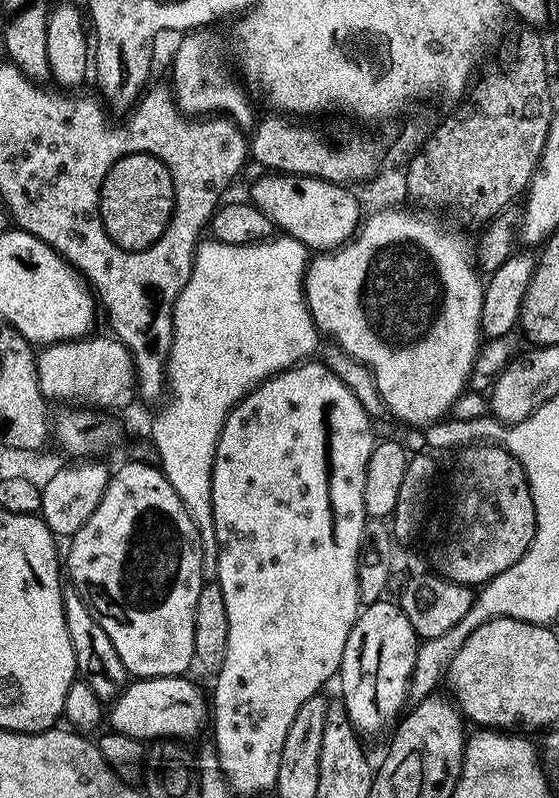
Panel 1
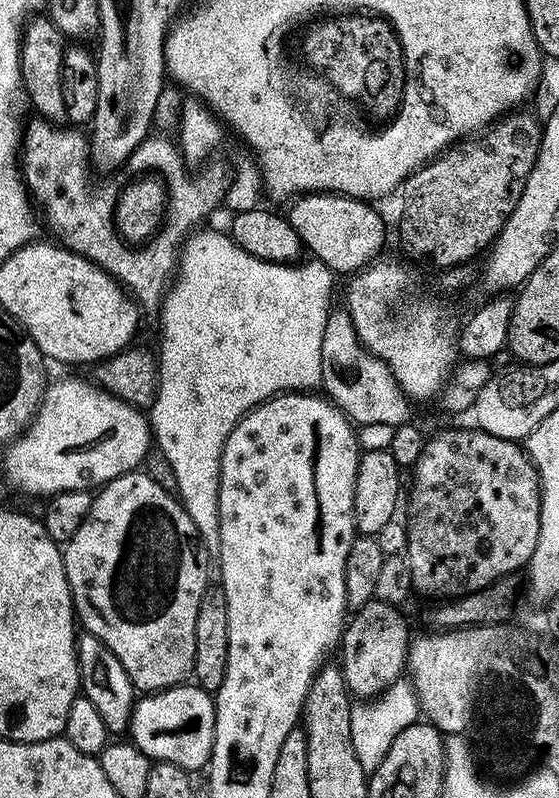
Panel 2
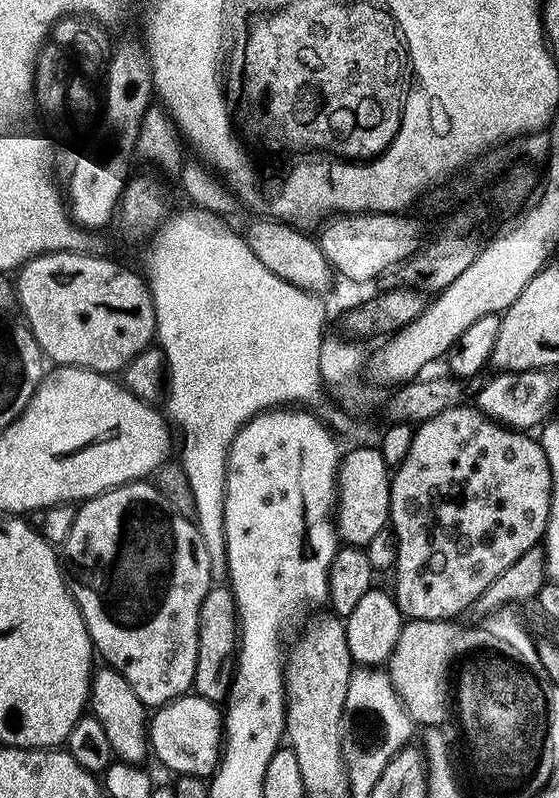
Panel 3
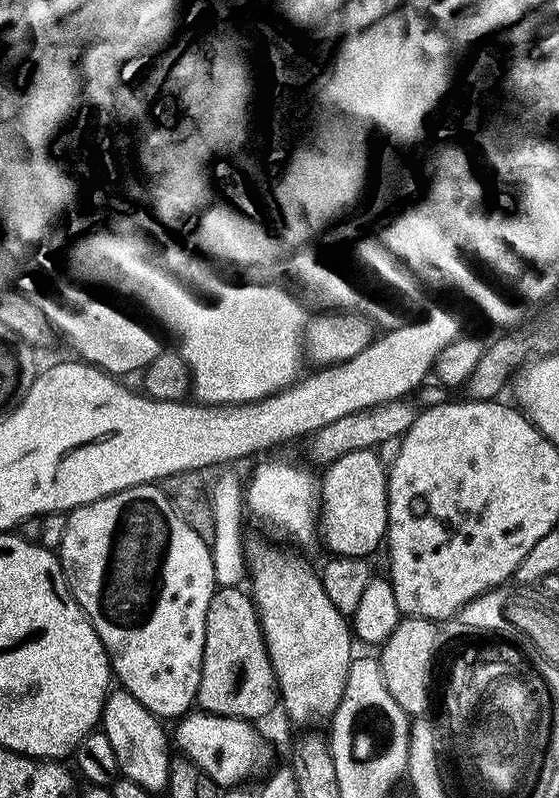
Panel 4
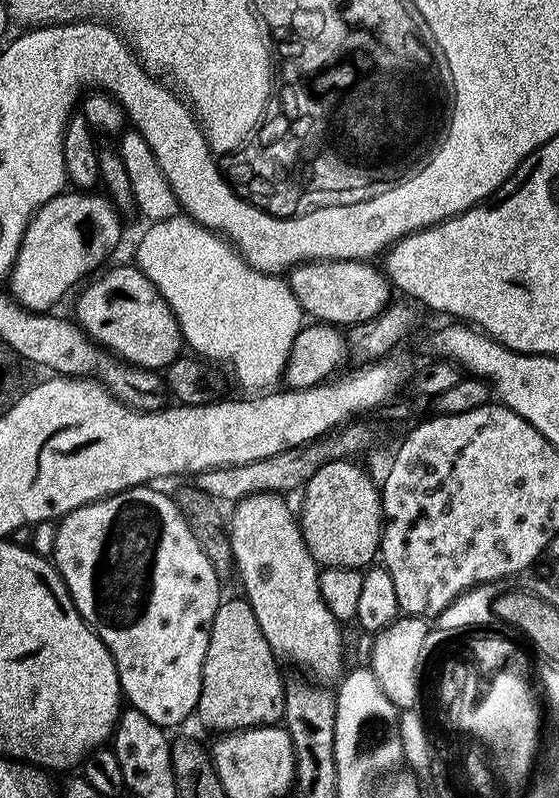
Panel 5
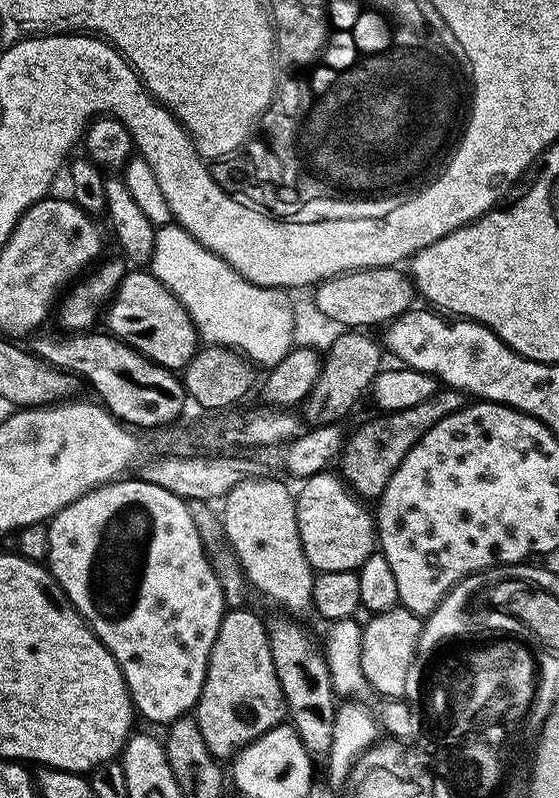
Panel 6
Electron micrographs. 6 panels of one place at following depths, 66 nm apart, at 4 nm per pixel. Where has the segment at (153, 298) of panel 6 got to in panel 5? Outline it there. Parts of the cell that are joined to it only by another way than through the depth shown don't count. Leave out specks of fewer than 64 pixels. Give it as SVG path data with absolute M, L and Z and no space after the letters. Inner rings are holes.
M131 267L112 268L105 276L97 275L97 280L76 300L75 323L83 328L91 340L95 340L101 348L108 349L125 364L135 364L137 368L149 370L167 369L169 364L173 364L182 355L182 349L185 347L180 323L176 321L172 307L164 301L162 294L147 280L139 267Z

